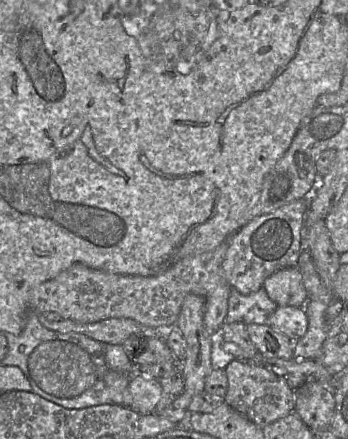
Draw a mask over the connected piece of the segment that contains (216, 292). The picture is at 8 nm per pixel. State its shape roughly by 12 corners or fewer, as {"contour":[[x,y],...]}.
{"contour":[[229,236],[155,276],[74,264],[29,295],[30,310],[79,323],[175,326],[204,298],[218,339],[231,286]]}

